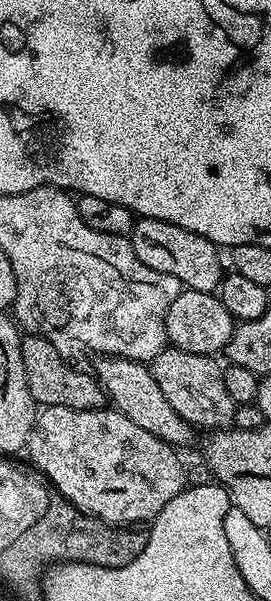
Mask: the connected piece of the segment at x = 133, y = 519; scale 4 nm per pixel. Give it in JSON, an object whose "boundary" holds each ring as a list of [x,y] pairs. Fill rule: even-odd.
{"boundary":[[[65,406],[44,407],[36,415],[25,452],[31,455],[32,462],[40,468],[38,471],[50,481],[56,493],[63,495],[75,508],[106,524],[139,526],[142,520],[154,521],[185,487],[185,467],[182,458],[175,453],[178,451],[161,438],[149,434],[149,430],[141,430],[141,426],[129,422],[125,414],[107,406],[95,412],[69,410]]]}

